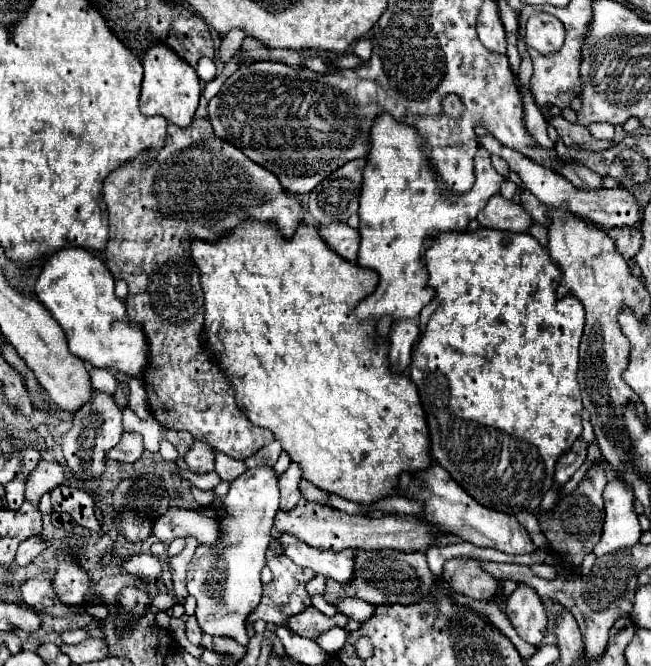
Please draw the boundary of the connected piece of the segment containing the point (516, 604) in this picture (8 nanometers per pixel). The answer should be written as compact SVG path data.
M519 585L505 601L505 615L521 639L537 647L547 629L547 615L541 599L529 585Z

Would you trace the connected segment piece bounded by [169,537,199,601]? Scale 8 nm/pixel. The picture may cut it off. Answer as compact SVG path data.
M187 537L185 541L187 541L185 549L183 549L177 557L171 557L171 559L169 559L169 571L171 571L171 577L173 577L173 591L175 591L175 595L177 595L181 601L187 597L185 571L187 571L187 565L189 565L193 553L195 553L195 547L199 545L197 539L193 539L193 537Z

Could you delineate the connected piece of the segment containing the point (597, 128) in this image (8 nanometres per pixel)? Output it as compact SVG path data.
M609 123L589 125L589 131L595 139L613 139L613 125L609 125Z

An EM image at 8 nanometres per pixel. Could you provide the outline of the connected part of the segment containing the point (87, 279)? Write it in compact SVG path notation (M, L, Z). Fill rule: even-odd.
M69 247L51 255L43 263L35 293L59 321L73 355L91 367L115 369L127 377L143 379L149 365L145 331L127 317L125 301L115 295L115 279L99 257L79 247Z

